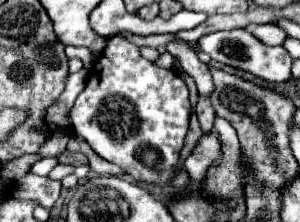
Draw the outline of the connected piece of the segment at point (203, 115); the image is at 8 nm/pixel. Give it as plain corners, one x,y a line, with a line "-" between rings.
200,97
198,101
198,107
196,107
196,115
198,115
198,121
200,121
200,127
204,133
210,133
214,129
214,107
210,105
210,99
206,97

